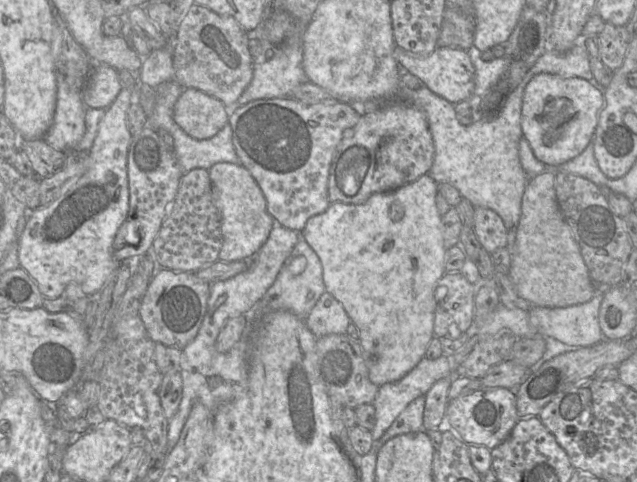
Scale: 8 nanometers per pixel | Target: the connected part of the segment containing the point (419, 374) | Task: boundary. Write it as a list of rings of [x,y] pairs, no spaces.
[[[442,354],[436,359],[428,359],[424,356],[418,364],[400,380],[388,382],[380,386],[372,402],[375,408],[375,425],[371,430],[373,440],[381,438],[405,407],[418,396],[425,395],[437,380],[451,374],[455,376],[455,367],[456,365],[451,362],[451,356]]]

